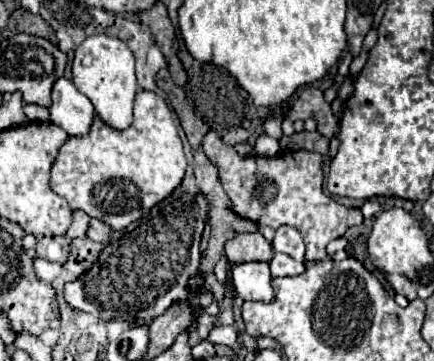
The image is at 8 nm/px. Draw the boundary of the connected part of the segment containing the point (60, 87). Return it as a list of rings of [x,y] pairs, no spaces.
[[[59,78],[53,84],[53,106],[49,108],[51,122],[61,126],[69,136],[83,136],[89,132],[95,108],[69,78]]]

